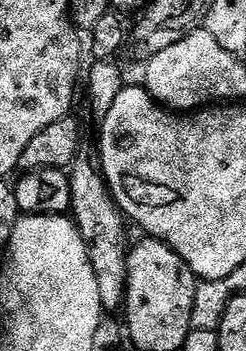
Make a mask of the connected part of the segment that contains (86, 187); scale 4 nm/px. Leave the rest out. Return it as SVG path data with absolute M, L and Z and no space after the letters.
M74 160L68 178L71 193L71 220L76 225L89 252L89 262L95 271L95 279L99 283L102 310L120 310L125 303L125 259L127 256L127 245L124 245L126 222L123 220L123 214L109 194L105 178L101 176L94 162L92 165L89 161Z

